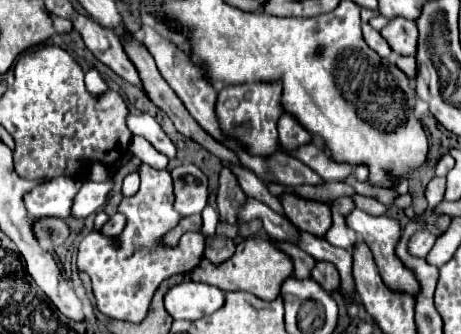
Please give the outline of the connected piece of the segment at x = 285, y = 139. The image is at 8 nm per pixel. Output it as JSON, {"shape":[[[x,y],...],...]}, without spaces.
{"shape":[[[281,114],[279,122],[277,122],[277,130],[279,130],[279,146],[287,152],[293,152],[293,148],[299,148],[307,142],[311,142],[311,134],[301,128],[293,116],[287,116],[287,114]]]}

